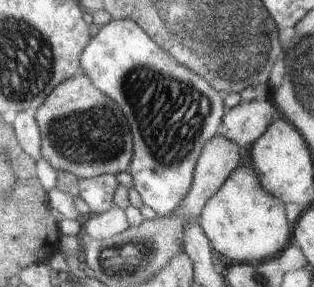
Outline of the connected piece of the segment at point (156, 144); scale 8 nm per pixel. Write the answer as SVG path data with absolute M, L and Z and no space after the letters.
M127 18L112 19L101 27L86 45L80 65L81 72L90 77L99 91L115 97L115 103L123 105L123 113L129 119L129 129L135 133L135 161L131 161L128 169L133 177L134 189L144 205L154 209L159 216L170 216L189 193L201 153L207 143L217 136L222 117L226 115L219 93L203 77L179 65L173 55L165 51L142 26Z

